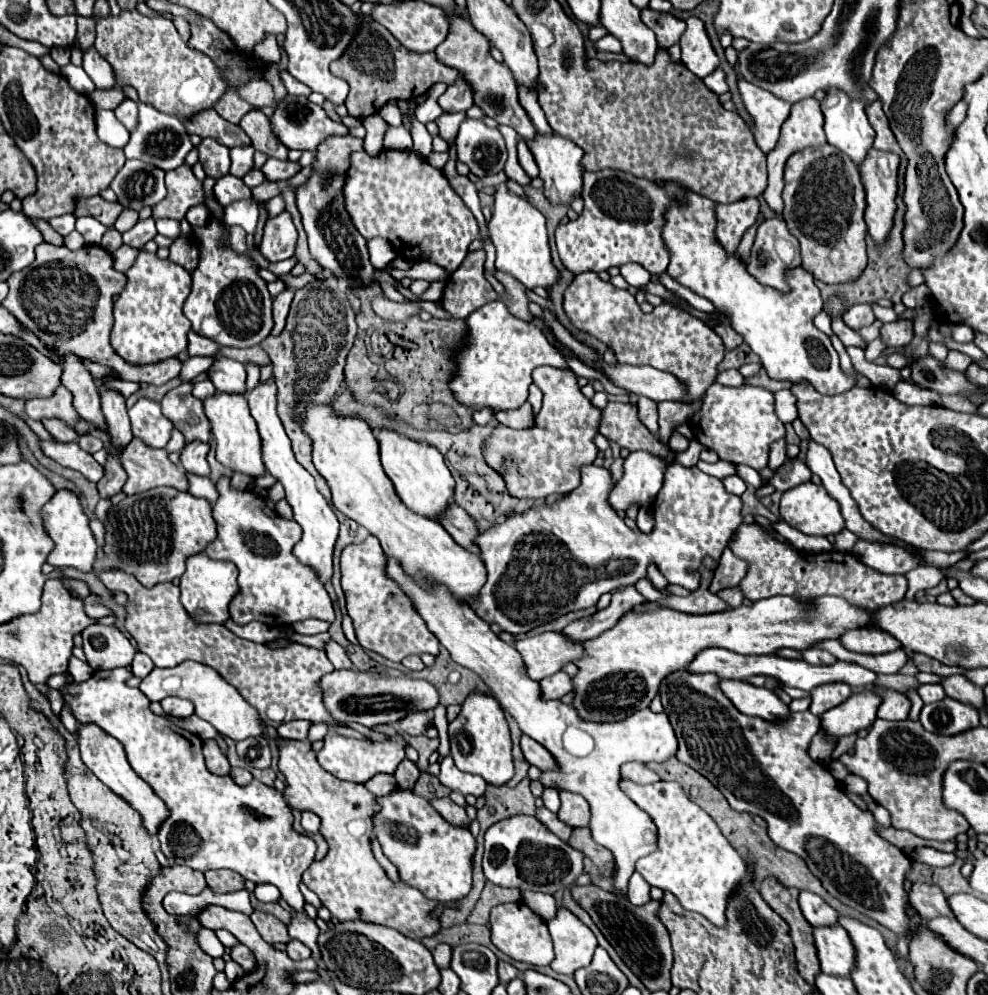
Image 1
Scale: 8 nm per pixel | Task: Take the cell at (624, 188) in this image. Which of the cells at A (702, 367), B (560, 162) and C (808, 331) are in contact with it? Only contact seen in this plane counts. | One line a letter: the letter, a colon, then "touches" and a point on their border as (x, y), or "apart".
A: touches (587, 271)
B: touches (583, 184)
C: touches (664, 225)

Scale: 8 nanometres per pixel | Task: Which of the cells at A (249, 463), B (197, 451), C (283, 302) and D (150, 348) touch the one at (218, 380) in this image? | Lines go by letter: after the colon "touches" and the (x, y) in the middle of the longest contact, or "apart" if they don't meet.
A: touches (230, 392)
B: apart
C: apart
D: apart

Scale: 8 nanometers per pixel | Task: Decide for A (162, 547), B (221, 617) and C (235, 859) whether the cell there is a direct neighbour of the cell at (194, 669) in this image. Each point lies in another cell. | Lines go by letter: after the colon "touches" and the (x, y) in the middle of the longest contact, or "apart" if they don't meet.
A: apart
B: apart
C: touches (144, 695)

